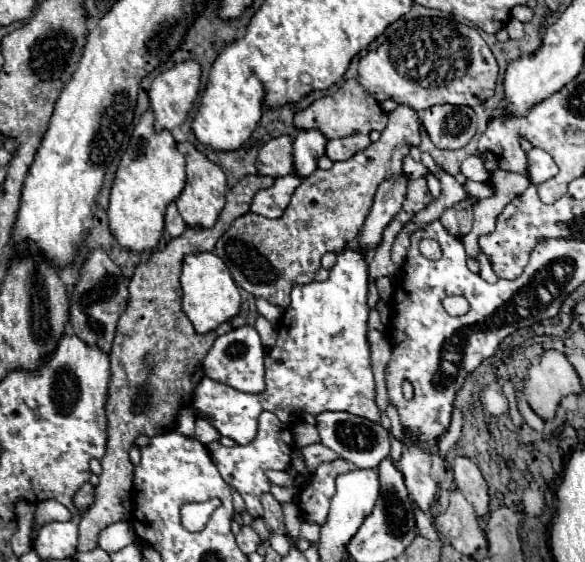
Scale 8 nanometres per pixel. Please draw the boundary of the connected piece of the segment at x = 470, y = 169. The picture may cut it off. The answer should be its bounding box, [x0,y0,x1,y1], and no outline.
[462,155,488,183]

